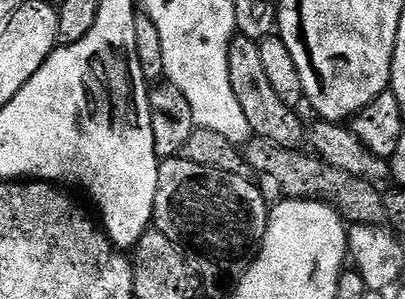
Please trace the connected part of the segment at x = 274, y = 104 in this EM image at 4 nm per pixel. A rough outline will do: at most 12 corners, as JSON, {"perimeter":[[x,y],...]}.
{"perimeter":[[234,35],[227,70],[250,133],[281,148],[306,139],[275,94],[258,41]]}

